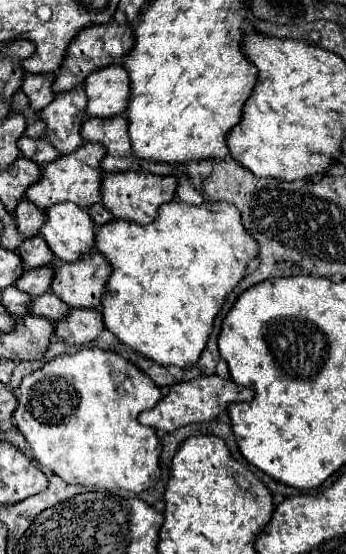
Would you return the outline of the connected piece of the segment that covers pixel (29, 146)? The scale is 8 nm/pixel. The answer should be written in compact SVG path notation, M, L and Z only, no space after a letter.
M20 137L18 139L18 149L24 157L32 159L38 165L44 165L48 161L54 161L60 157L60 153L50 145L48 139L40 137L40 139L30 139L30 137Z

